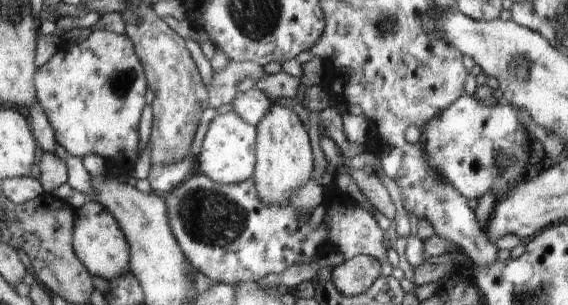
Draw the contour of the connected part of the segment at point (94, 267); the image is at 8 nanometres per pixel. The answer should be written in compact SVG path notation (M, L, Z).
M85 201L82 207L75 211L74 227L72 234L72 247L76 257L90 272L90 275L113 280L129 269L129 245L121 232L119 223L112 214L98 202Z

